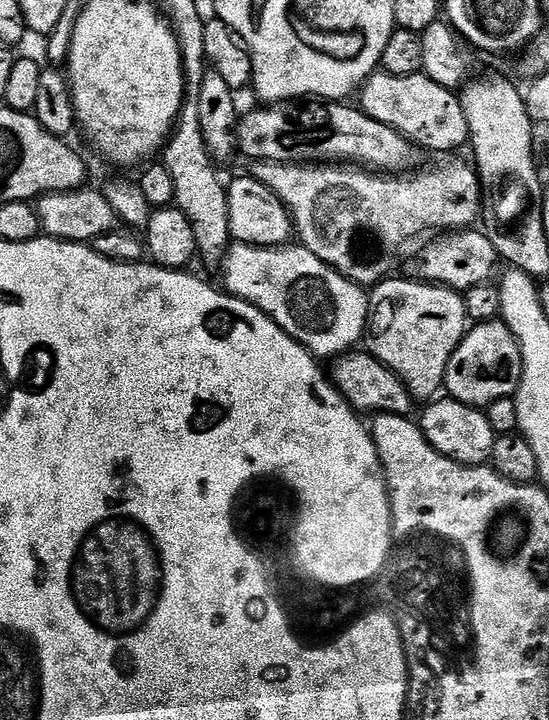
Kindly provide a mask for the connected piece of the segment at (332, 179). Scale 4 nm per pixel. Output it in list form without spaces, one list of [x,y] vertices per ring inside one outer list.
[[[452,160],[437,168],[424,168],[408,174],[373,174],[359,166],[337,166],[332,162],[314,164],[277,164],[260,162],[254,175],[286,206],[292,216],[294,236],[310,254],[333,268],[338,274],[361,286],[375,286],[393,275],[396,255],[411,240],[429,234],[451,234],[468,230],[480,216],[482,189],[477,171],[471,163]]]

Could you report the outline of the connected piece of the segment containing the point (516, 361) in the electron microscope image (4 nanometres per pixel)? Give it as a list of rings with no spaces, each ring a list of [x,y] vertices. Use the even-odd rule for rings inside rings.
[[[503,319],[476,322],[465,332],[462,342],[450,358],[444,388],[451,399],[483,409],[498,398],[515,397],[523,369],[520,343],[504,325]]]

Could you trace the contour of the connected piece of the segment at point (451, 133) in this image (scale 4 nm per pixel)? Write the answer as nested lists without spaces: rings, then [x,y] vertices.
[[[380,70],[364,81],[364,87],[358,92],[359,96],[359,107],[366,115],[390,126],[417,149],[452,152],[455,148],[464,148],[469,143],[466,116],[460,105],[459,95],[426,75],[391,76]]]

